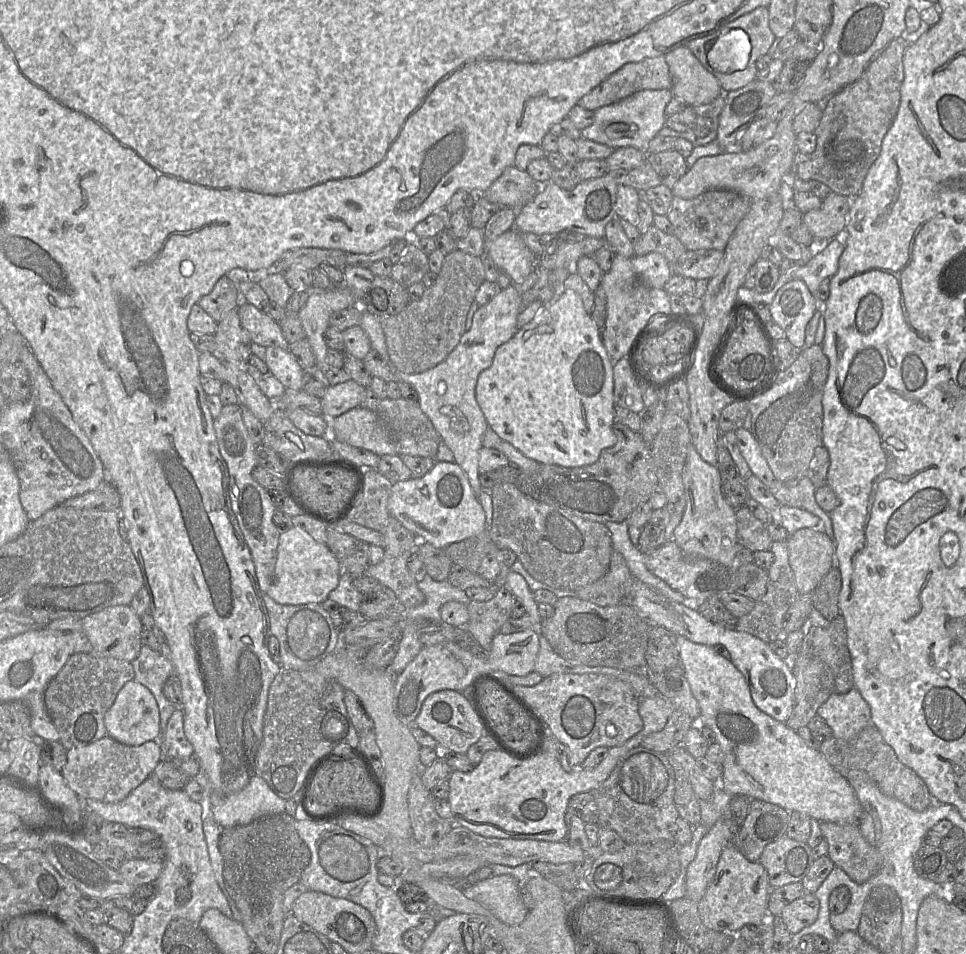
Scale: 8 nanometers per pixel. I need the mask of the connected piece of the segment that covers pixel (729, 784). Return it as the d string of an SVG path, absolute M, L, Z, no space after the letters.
M682 635L676 636L679 648L679 656L684 669L685 677L689 682L692 694L696 698L700 708L699 722L706 725L714 732L716 736L716 742L719 743L724 753L722 774L720 778L723 781L723 787L726 789L726 792L733 795L747 796L748 798L755 798L772 804L776 804L788 811L798 811L804 813L811 818L817 819L818 821L828 821L839 824L858 824L862 808L853 787L850 785L850 783L845 777L843 777L829 764L829 762L826 760L820 750L812 748L810 745L808 745L808 743L803 740L803 738L800 737L796 731L789 728L786 723L777 721L763 711L761 711L752 700L750 688L743 674L729 659L721 656L712 646L692 642Z

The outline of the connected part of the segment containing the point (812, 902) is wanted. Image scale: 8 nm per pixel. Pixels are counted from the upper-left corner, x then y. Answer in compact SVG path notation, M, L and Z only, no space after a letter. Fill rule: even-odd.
M806 893L784 907L781 919L792 934L810 926L817 919L819 900L813 893Z

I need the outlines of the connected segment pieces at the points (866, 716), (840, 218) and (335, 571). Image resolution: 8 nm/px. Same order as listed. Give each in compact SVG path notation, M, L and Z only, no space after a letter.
M856 687L845 694L832 693L818 708L817 715L831 727L833 737L846 741L873 724L870 707Z
M831 192L822 199L822 204L818 209L802 215L802 222L807 226L815 241L827 242L845 229L849 209L849 198Z
M297 527L280 534L274 581L267 595L283 605L321 604L337 588L342 566L326 544L318 543Z

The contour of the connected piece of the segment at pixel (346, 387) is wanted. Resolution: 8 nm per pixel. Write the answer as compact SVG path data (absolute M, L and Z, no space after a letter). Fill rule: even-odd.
M354 380L329 386L321 399L321 415L324 418L335 418L343 413L360 407L365 398L366 388Z

